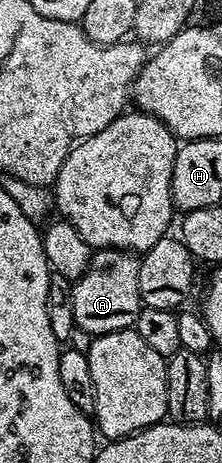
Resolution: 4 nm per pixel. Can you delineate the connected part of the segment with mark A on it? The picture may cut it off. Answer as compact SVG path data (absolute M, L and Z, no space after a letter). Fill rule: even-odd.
M98 249L91 254L86 272L72 283L74 326L86 330L92 336L129 331L133 328L143 308L138 260L139 256L129 251Z

